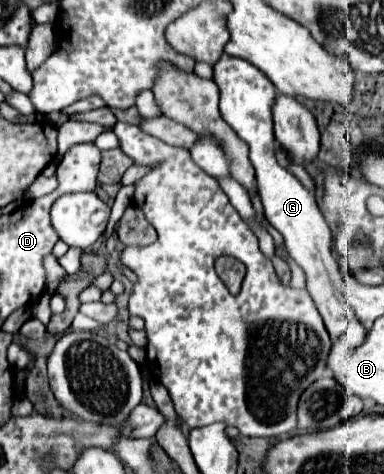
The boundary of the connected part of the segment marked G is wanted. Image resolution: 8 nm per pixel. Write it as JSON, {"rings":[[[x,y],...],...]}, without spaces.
{"rings":[[[223,54],[217,64],[213,66],[213,80],[219,86],[221,100],[219,110],[223,120],[235,130],[235,134],[247,142],[249,146],[249,160],[255,168],[257,190],[265,208],[265,216],[273,228],[281,232],[285,238],[285,248],[293,256],[293,260],[305,270],[307,274],[307,292],[311,294],[319,314],[327,330],[331,332],[333,340],[343,336],[345,320],[343,316],[351,312],[351,306],[337,292],[337,286],[343,278],[339,262],[331,254],[331,230],[313,198],[313,194],[285,168],[279,166],[275,160],[275,136],[273,136],[273,122],[271,122],[271,106],[275,98],[275,86],[259,68],[249,64],[243,58]]]}

